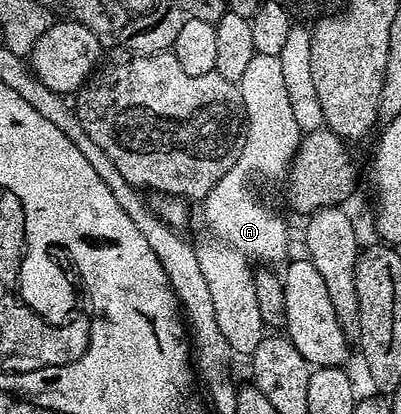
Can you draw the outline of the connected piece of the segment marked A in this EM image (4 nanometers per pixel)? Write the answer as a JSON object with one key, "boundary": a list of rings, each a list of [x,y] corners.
{"boundary":[[[256,53],[255,58],[249,63],[245,75],[241,75],[238,87],[239,93],[243,97],[245,103],[245,111],[247,112],[247,138],[245,139],[245,147],[241,151],[241,155],[237,159],[237,163],[233,167],[229,167],[229,171],[225,171],[225,175],[217,183],[217,187],[213,187],[213,191],[209,191],[209,195],[202,198],[201,205],[203,205],[203,221],[207,224],[207,231],[211,237],[207,237],[203,242],[198,242],[197,245],[197,263],[201,263],[201,271],[205,275],[205,283],[209,287],[209,296],[213,298],[213,315],[217,315],[217,327],[221,327],[221,335],[225,335],[225,339],[229,343],[229,347],[236,354],[243,353],[243,355],[250,355],[257,347],[257,343],[261,343],[261,339],[265,335],[265,326],[261,319],[261,310],[257,307],[257,299],[255,298],[255,275],[253,272],[253,265],[250,265],[247,260],[252,257],[253,260],[259,261],[255,263],[275,263],[271,261],[279,261],[287,253],[287,225],[270,209],[267,205],[262,205],[261,202],[255,201],[255,193],[251,190],[251,180],[254,177],[264,177],[267,181],[275,181],[286,178],[290,168],[291,162],[295,160],[295,153],[299,150],[299,142],[301,140],[301,132],[299,133],[299,117],[295,114],[295,105],[291,102],[291,93],[287,90],[287,73],[283,70],[283,57],[274,57],[273,55],[261,55]]]}

